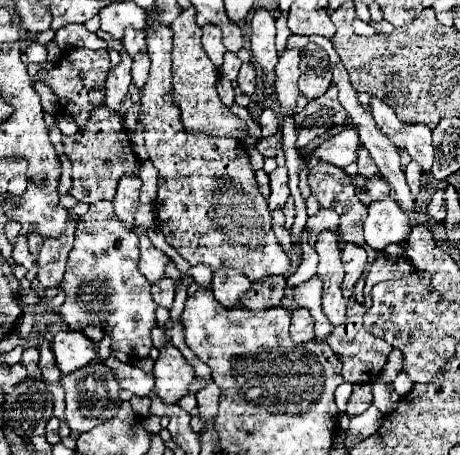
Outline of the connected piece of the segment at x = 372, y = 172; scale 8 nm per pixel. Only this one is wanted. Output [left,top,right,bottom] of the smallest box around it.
[356,147,378,179]

